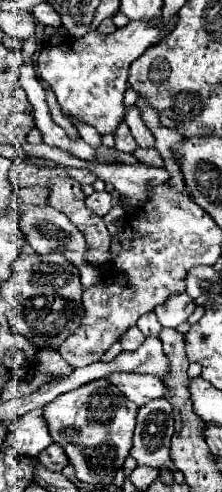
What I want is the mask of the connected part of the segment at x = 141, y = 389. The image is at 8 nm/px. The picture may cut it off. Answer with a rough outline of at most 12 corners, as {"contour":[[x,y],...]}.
{"contour":[[139,373],[105,377],[139,407],[165,395],[159,377]]}

